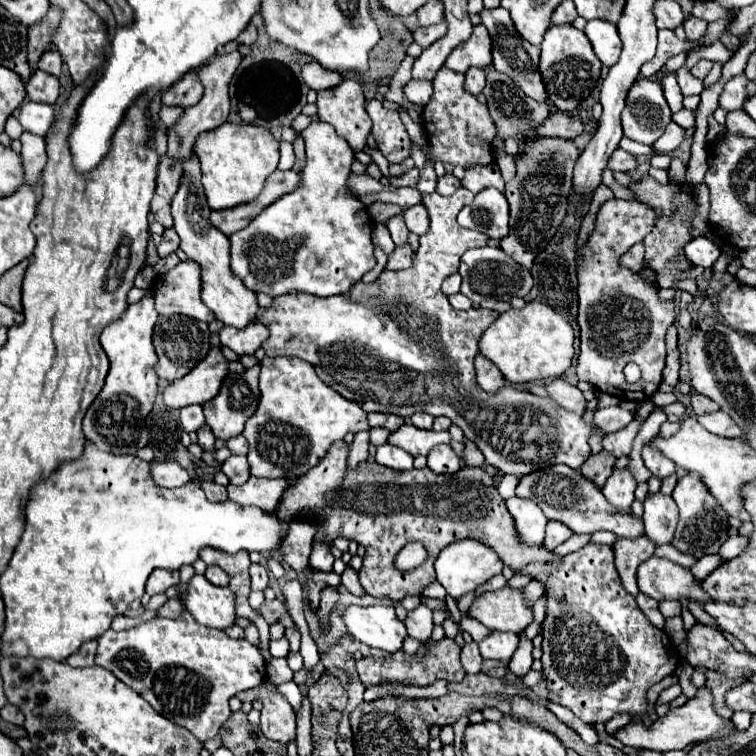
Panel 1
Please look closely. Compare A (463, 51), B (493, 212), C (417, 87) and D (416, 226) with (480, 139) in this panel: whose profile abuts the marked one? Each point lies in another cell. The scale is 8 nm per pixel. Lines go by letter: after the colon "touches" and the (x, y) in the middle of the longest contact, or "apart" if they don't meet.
A: touches (453, 69)
B: apart
C: touches (432, 93)
D: apart

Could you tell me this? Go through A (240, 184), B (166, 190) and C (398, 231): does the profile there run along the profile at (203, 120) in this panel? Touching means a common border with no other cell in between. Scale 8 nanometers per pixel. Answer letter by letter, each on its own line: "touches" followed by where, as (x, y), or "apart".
A: touches (202, 132)
B: touches (171, 158)
C: apart

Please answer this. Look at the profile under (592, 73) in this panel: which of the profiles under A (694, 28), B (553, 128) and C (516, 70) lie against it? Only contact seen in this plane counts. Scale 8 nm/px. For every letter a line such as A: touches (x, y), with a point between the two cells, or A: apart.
A: apart
B: touches (567, 111)
C: touches (541, 75)

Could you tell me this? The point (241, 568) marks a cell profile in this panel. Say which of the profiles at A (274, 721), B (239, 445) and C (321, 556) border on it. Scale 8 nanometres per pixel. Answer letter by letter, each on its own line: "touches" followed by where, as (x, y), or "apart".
A: apart
B: apart
C: apart

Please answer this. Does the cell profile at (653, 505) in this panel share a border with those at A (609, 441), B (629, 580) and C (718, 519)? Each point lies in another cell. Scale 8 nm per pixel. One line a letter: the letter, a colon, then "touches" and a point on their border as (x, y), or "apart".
A: apart
B: touches (651, 540)
C: touches (677, 519)

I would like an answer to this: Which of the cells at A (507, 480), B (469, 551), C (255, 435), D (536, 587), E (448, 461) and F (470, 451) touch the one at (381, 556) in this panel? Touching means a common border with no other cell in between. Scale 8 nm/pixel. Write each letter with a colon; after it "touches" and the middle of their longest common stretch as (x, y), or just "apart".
A: touches (499, 493)
B: touches (462, 540)
C: touches (320, 460)
D: touches (540, 583)
E: touches (443, 473)
F: touches (472, 465)

